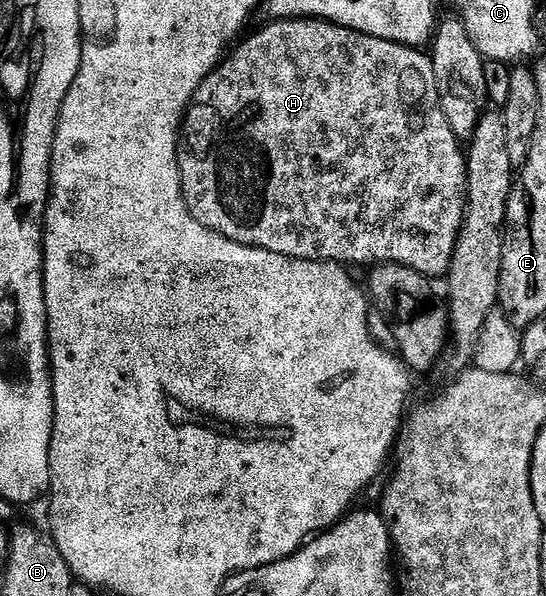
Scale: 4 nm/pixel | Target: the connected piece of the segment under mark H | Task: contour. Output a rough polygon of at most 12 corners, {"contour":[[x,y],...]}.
{"contour":[[276,20],[187,105],[246,248],[446,277],[467,158],[430,55]]}

